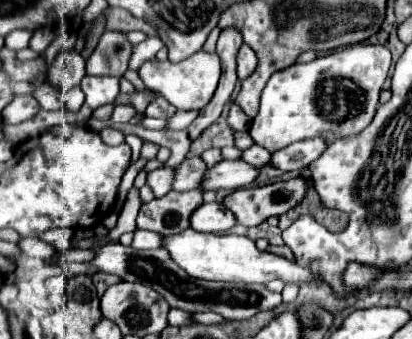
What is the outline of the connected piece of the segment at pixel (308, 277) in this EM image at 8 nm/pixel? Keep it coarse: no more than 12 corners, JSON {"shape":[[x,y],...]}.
{"shape":[[197,233],[161,247],[193,279],[321,281],[249,237]]}

